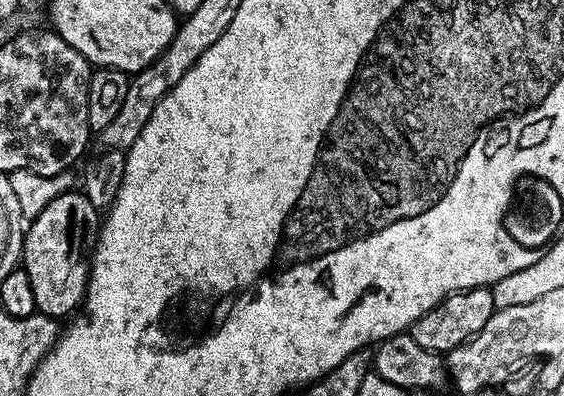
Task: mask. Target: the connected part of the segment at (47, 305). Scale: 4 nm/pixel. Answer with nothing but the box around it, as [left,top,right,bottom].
[21,190,100,318]

